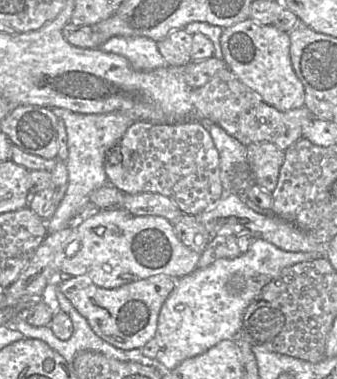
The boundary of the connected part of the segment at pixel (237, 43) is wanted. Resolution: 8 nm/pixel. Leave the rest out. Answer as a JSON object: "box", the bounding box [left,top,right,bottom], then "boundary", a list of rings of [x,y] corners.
{"box":[220,18,304,111],"boundary":[[[248,18],[223,29],[220,37],[220,46],[223,59],[230,71],[244,85],[258,93],[267,104],[280,111],[289,111],[304,106],[304,87],[291,64],[289,33],[279,30],[274,25],[261,25]]]}

